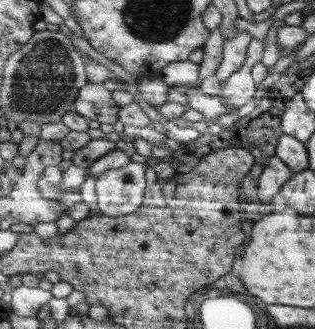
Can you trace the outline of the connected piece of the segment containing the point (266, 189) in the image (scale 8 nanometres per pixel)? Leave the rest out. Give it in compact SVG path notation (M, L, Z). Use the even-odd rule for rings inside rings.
M273 156L261 173L258 181L258 198L261 203L270 203L276 194L292 178L293 172L281 158Z

